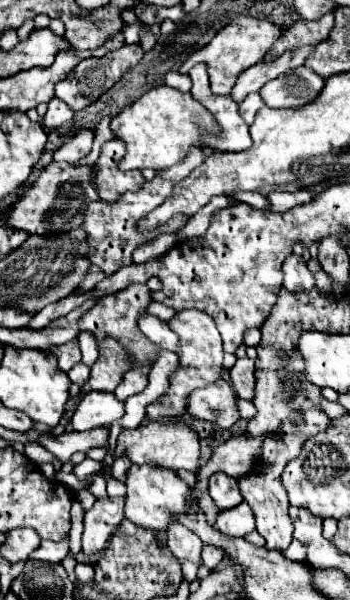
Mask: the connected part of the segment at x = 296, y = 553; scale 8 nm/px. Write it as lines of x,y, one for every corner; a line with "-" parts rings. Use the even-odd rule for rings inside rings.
293,540
291,542
291,546
287,548
287,558
289,560
295,560
295,562
303,562
306,561
307,557
307,548
305,545
303,545
299,540

